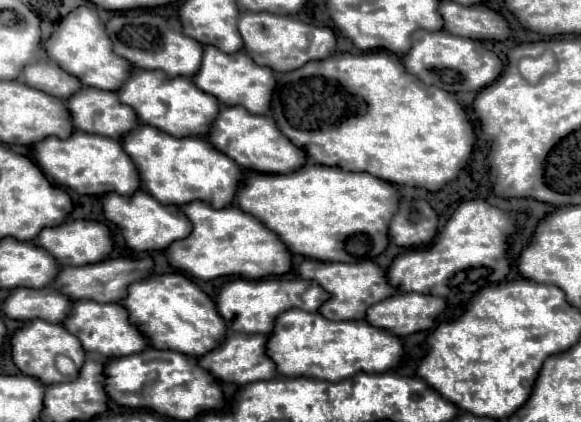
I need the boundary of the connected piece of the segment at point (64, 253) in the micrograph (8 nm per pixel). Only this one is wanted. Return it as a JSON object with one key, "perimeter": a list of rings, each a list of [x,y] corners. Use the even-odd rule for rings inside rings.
{"perimeter":[[[73,220],[73,222],[63,222],[63,226],[43,230],[37,238],[37,244],[43,246],[47,252],[51,252],[59,262],[59,266],[83,266],[105,260],[113,250],[113,236],[111,230],[101,222]]]}

